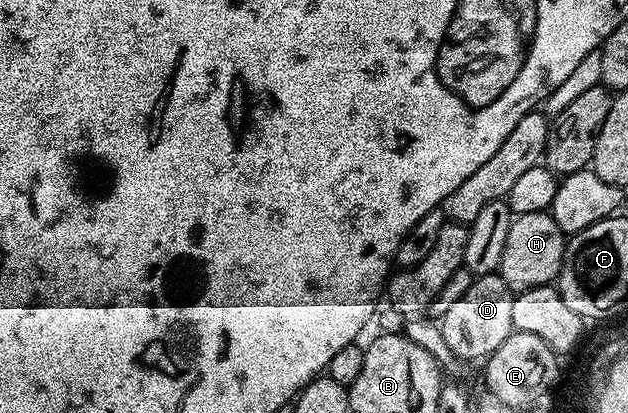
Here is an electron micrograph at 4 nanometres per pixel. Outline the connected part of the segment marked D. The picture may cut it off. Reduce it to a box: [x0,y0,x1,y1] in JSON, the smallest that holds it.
[440,274,516,361]

